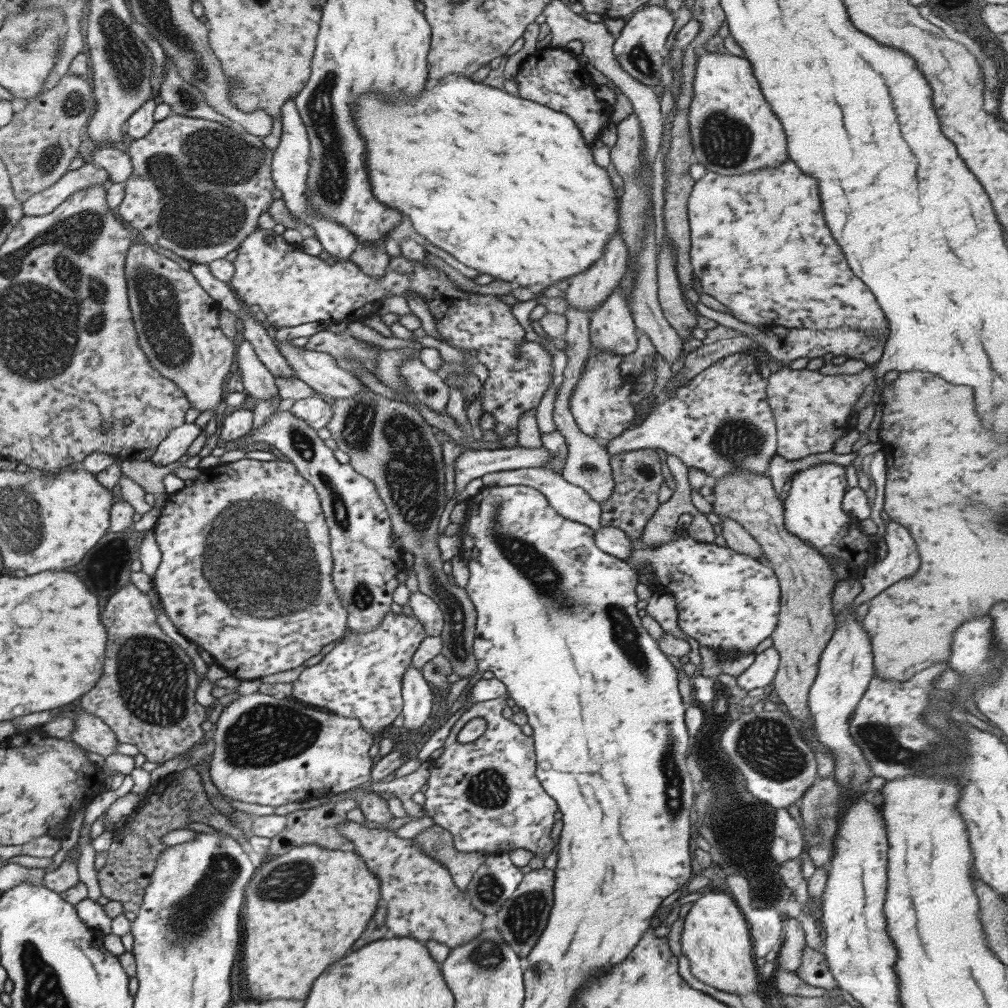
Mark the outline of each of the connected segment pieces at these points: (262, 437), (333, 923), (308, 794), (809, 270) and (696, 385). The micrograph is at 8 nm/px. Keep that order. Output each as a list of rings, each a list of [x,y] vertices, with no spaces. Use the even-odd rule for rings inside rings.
[[[278,396],[277,399],[269,399],[269,401],[256,401],[252,412],[252,428],[246,433],[246,445],[257,442],[271,444],[293,464],[303,479],[313,485],[320,501],[327,531],[329,531],[329,546],[332,558],[331,578],[339,600],[347,611],[347,630],[353,633],[372,632],[373,627],[381,624],[383,616],[390,611],[391,594],[393,594],[393,590],[398,584],[395,576],[402,566],[400,556],[403,551],[398,546],[397,538],[391,537],[393,532],[385,505],[380,500],[373,482],[365,478],[361,473],[355,472],[351,465],[340,464],[333,456],[333,451],[323,445],[323,441],[318,437],[317,431],[309,428],[303,420],[294,418],[289,409],[277,410],[277,405],[280,401]]]
[[[315,844],[291,848],[285,854],[273,858],[255,870],[249,879],[245,892],[245,912],[243,912],[243,962],[247,988],[253,998],[273,1000],[273,998],[297,998],[303,1000],[309,992],[311,982],[333,962],[345,956],[349,946],[361,936],[365,924],[373,916],[379,900],[377,876],[365,867],[363,860],[351,852],[328,850]],[[249,886],[257,886],[251,892]]]
[[[260,679],[239,680],[233,690],[238,698],[220,711],[213,726],[208,772],[211,782],[223,797],[276,807],[335,795],[365,782],[373,784],[369,778],[373,766],[369,755],[373,735],[361,727],[359,720],[306,706],[295,698],[261,694],[257,690],[260,684]]]
[[[785,159],[783,164],[777,168],[761,168],[761,170],[749,171],[741,175],[725,176],[711,171],[705,171],[701,179],[693,183],[690,195],[686,202],[686,213],[690,236],[690,248],[688,257],[690,260],[693,278],[700,282],[701,291],[715,298],[719,304],[731,311],[731,315],[737,320],[741,320],[752,326],[761,324],[768,329],[783,330],[786,328],[803,327],[811,331],[825,331],[832,328],[850,328],[869,333],[869,335],[879,335],[885,331],[888,322],[884,318],[883,311],[877,304],[873,293],[849,270],[845,257],[831,236],[831,231],[827,228],[819,204],[819,189],[817,189],[817,179],[805,176],[791,159]]]
[[[746,351],[735,352],[714,362],[685,385],[676,388],[672,398],[658,404],[642,424],[626,429],[621,435],[603,442],[609,456],[621,452],[639,449],[661,450],[664,454],[673,454],[685,464],[686,468],[701,470],[713,479],[725,476],[731,470],[745,470],[768,476],[767,466],[775,454],[775,422],[767,403],[766,379],[759,375],[756,358]]]

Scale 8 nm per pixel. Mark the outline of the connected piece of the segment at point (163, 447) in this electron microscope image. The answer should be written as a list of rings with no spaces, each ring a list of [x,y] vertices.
[[[184,423],[178,428],[173,428],[173,431],[170,431],[167,437],[155,447],[153,456],[149,457],[149,461],[155,466],[163,466],[175,462],[185,454],[189,444],[199,436],[200,430],[201,428],[193,423]]]

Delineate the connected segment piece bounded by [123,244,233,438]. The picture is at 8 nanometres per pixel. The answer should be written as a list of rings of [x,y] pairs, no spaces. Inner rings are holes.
[[[147,244],[130,245],[125,252],[123,264],[127,287],[128,307],[132,314],[133,326],[137,330],[138,343],[149,365],[183,392],[191,408],[200,413],[211,410],[213,416],[204,426],[205,437],[216,431],[217,406],[223,400],[224,384],[230,375],[233,362],[233,343],[217,326],[220,306],[205,292],[194,276],[179,267],[173,260],[155,252]]]

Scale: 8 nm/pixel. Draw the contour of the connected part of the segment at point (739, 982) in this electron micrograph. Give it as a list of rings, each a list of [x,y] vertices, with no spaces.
[[[703,893],[703,896],[695,900],[683,910],[683,926],[681,927],[681,939],[679,939],[680,952],[689,961],[691,975],[697,981],[704,982],[717,990],[730,992],[740,996],[754,992],[758,994],[761,984],[757,974],[757,968],[752,956],[752,944],[748,930],[748,924],[742,912],[732,900],[729,894]]]

